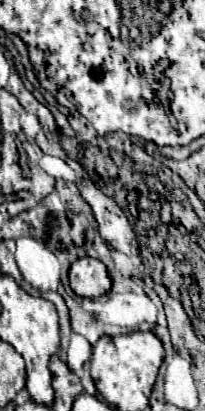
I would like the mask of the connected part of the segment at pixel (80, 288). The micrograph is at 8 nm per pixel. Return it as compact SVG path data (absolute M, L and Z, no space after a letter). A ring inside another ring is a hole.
M84 257L84 259L78 259L76 263L72 263L72 267L70 267L70 287L80 297L96 299L110 291L112 279L102 261Z

